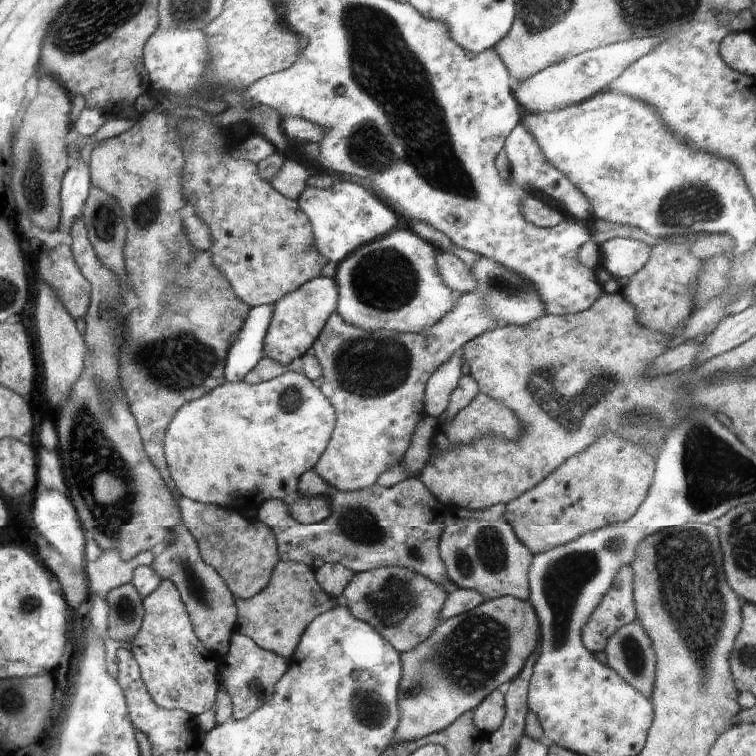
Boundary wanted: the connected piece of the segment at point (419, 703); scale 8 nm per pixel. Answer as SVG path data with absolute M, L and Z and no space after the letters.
M502 596L486 599L480 606L446 619L436 627L436 632L432 632L432 636L428 636L428 640L420 642L412 652L400 653L402 678L400 678L400 696L396 704L402 714L391 744L396 746L402 742L412 742L428 734L440 732L464 712L472 710L474 710L472 718L478 730L486 735L496 732L506 716L505 695L497 688L522 672L528 656L534 654L538 640L541 640L541 632L540 618L536 616L536 610L529 600Z

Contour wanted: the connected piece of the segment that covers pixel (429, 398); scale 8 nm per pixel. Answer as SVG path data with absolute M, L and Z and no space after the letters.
M458 349L428 380L424 393L426 415L438 419L447 410L450 394L461 378L462 355L463 350Z

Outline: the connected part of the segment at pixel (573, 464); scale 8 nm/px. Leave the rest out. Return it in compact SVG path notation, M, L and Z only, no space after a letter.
M612 432L600 434L582 454L568 458L555 468L544 480L541 480L534 488L528 490L506 504L504 520L512 526L518 540L532 552L540 554L548 548L558 548L576 540L584 532L598 530L632 518L634 513L643 504L652 476L655 472L655 455L642 450L634 442L620 438Z

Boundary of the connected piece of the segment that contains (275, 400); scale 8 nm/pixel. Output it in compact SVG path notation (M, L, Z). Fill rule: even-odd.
M284 372L260 384L224 381L206 396L192 400L176 410L163 440L170 476L180 496L202 504L214 504L232 510L258 510L266 500L288 504L290 516L302 524L324 522L332 514L328 496L300 494L298 481L326 450L336 420L334 407L319 387L304 373Z

